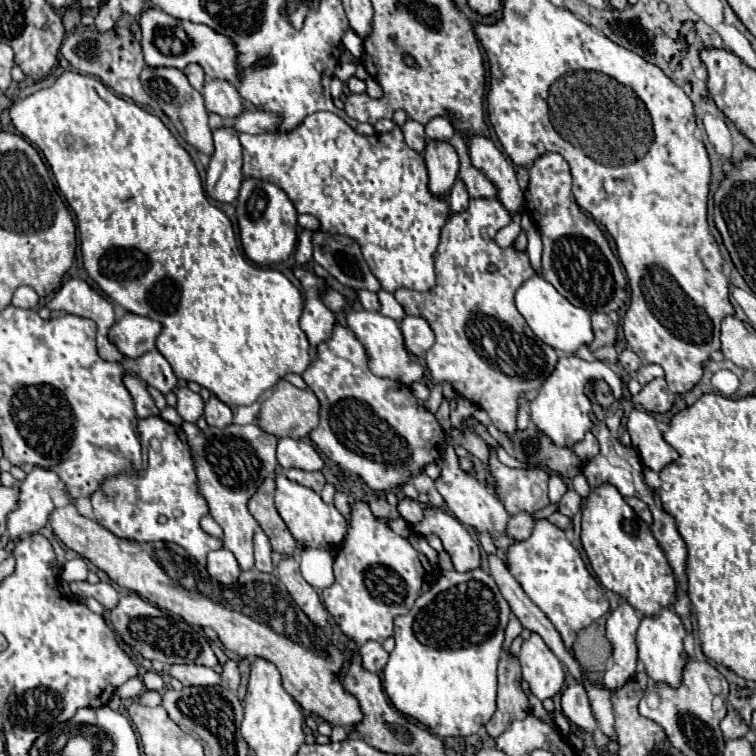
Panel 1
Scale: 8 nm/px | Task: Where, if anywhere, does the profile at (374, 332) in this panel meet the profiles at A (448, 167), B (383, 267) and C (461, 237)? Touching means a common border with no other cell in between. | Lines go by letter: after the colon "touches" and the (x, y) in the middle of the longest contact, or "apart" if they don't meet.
A: apart
B: apart
C: touches (425, 369)

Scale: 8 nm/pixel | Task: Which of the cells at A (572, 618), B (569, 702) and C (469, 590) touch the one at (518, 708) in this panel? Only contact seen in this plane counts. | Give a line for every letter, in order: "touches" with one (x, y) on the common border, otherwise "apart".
A: apart
B: apart
C: touches (496, 690)

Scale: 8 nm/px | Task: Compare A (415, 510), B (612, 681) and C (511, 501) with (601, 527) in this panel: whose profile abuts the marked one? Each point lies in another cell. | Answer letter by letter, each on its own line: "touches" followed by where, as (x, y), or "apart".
A: apart
B: touches (632, 606)
C: apart

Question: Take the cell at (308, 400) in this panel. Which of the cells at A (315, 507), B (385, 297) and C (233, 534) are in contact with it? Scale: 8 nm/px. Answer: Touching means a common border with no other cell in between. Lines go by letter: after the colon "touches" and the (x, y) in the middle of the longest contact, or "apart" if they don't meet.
A: apart
B: apart
C: touches (267, 431)

